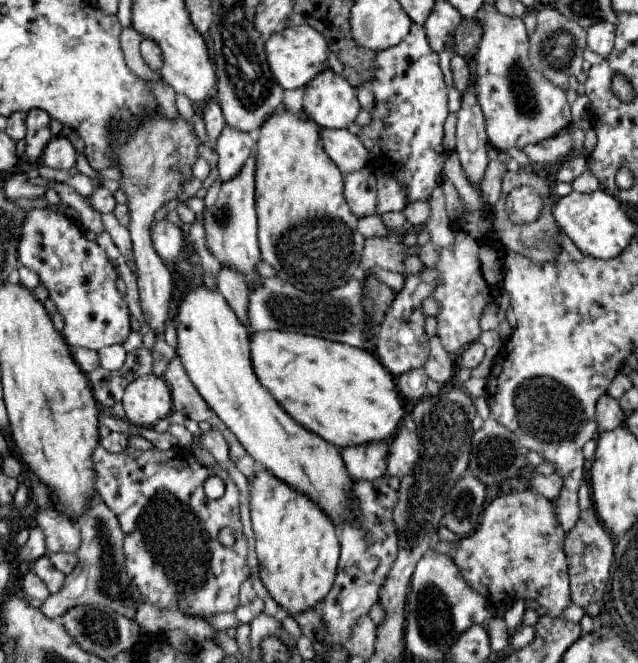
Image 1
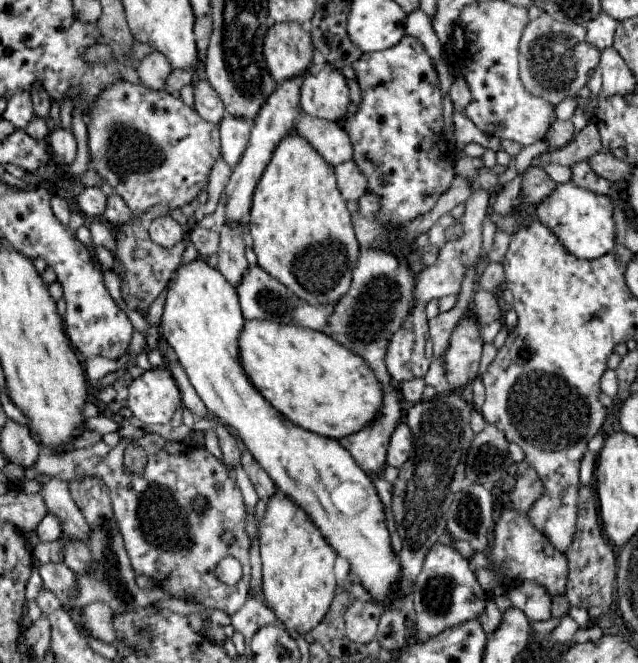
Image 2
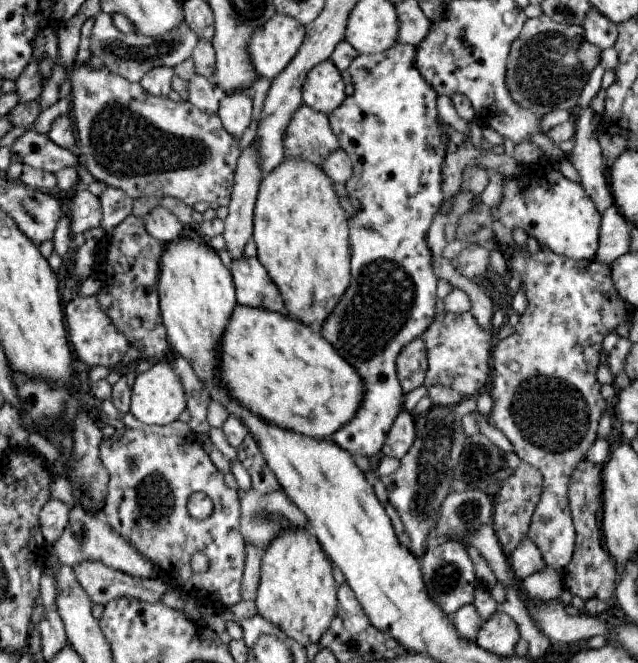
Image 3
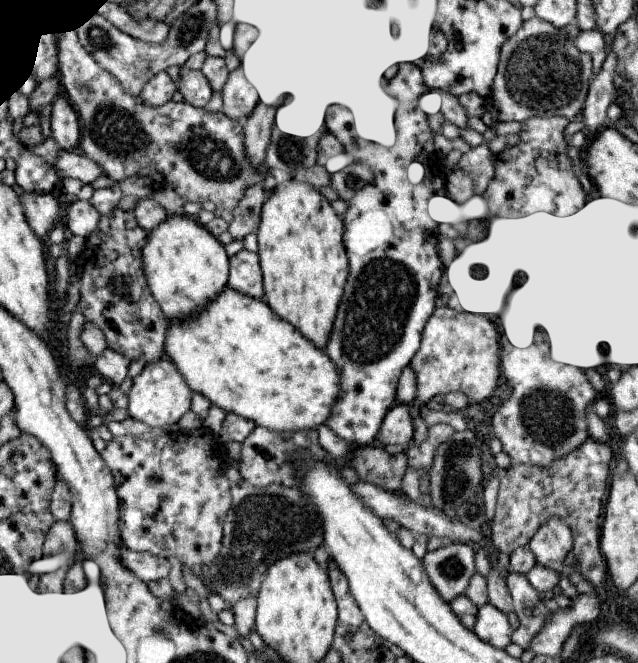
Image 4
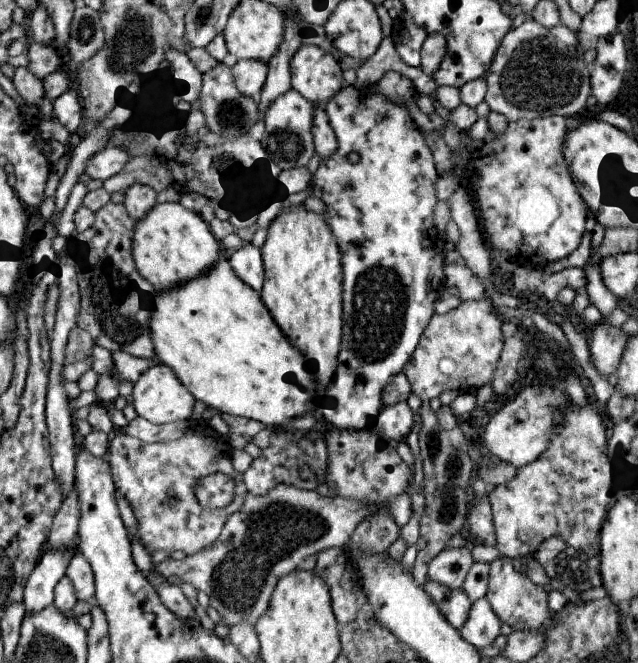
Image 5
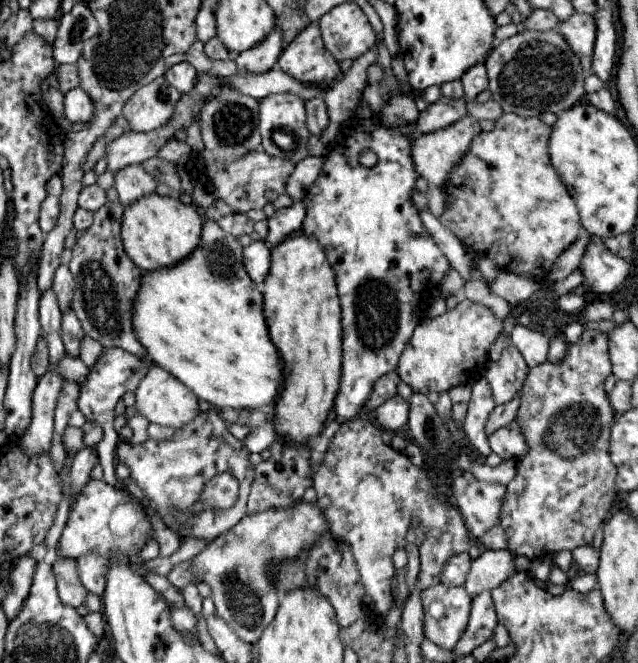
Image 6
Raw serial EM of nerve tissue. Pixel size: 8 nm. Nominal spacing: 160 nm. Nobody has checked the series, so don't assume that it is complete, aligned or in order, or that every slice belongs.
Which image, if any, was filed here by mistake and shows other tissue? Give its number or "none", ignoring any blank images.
none

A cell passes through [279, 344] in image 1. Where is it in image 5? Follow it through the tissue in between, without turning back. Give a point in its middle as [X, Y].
[214, 334]

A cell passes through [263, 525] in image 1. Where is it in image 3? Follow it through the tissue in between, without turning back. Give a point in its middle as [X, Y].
[297, 590]

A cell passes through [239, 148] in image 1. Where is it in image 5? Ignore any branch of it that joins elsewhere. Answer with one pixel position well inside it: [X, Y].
[249, 77]

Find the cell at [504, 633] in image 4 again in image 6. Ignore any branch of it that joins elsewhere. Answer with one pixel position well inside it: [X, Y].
[482, 621]

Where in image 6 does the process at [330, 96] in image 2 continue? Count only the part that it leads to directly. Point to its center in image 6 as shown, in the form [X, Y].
[306, 61]

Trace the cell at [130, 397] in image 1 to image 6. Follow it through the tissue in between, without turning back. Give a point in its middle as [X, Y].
[161, 399]

